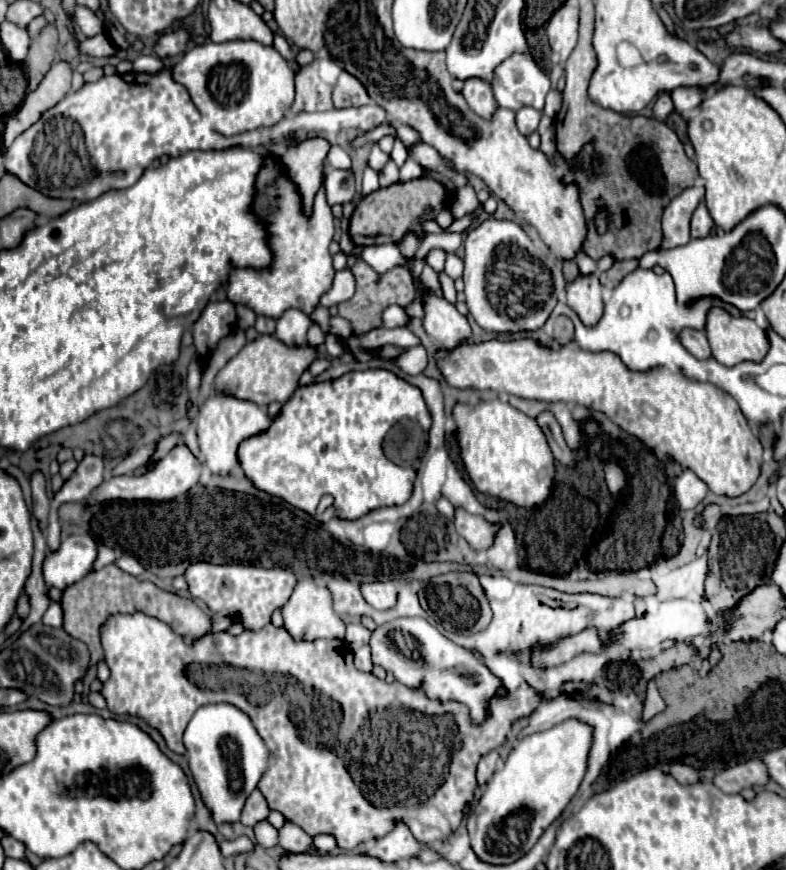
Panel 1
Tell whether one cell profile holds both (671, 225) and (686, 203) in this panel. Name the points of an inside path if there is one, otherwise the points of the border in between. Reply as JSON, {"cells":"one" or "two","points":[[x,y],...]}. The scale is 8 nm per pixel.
{"cells":"one","points":[[677,206]]}

